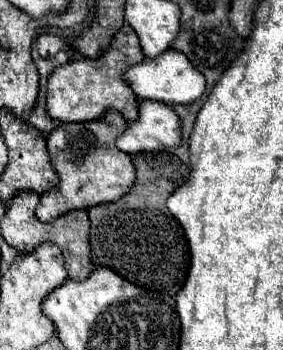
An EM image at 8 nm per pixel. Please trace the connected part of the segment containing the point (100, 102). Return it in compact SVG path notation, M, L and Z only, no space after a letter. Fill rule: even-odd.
M128 27L122 29L110 39L110 47L104 55L96 59L70 59L66 65L58 65L48 75L48 95L46 95L46 111L54 121L60 123L80 123L94 121L106 109L116 109L124 119L136 119L136 95L124 81L124 71L130 65L136 65L144 59L144 53L138 45L138 35ZM100 63L100 65L88 65Z

